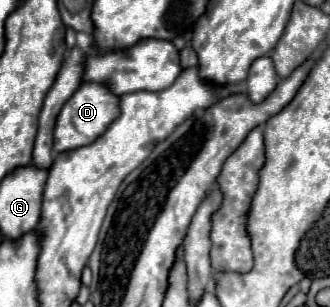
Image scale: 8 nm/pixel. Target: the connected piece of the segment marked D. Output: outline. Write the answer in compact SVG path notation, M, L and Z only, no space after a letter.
M82 84L64 104L54 126L54 150L66 152L94 142L118 116L118 96L110 94L104 84Z

